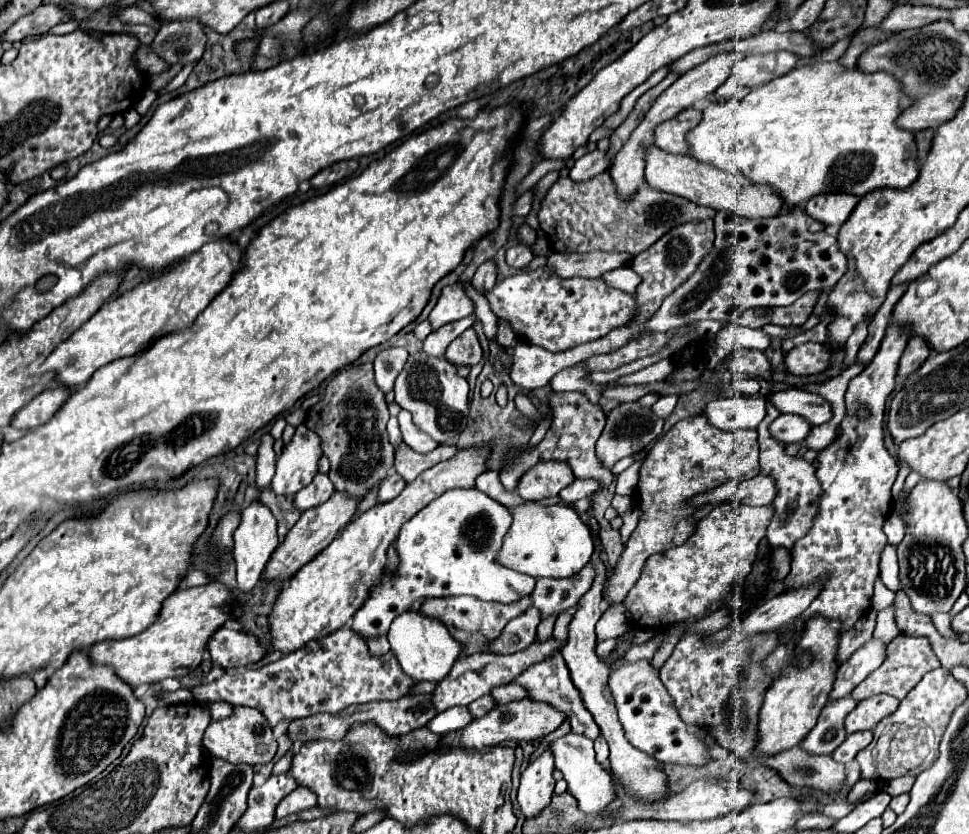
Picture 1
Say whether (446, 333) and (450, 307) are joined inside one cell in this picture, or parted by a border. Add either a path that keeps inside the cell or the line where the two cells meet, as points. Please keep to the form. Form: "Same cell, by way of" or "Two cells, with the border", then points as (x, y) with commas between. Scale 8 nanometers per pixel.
Two cells, with the border (433, 330), (439, 329), (446, 323), (474, 315)

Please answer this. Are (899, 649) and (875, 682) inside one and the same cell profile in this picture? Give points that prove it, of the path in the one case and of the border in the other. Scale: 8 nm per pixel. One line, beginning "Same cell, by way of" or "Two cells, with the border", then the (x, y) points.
Same cell, by way of (881, 675)

